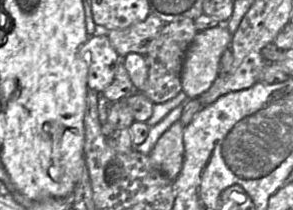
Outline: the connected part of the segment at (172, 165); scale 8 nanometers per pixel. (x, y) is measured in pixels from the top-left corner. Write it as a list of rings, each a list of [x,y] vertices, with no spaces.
[[[174,122],[157,140],[149,153],[149,159],[168,179],[174,181],[179,175],[184,160],[183,128]]]

